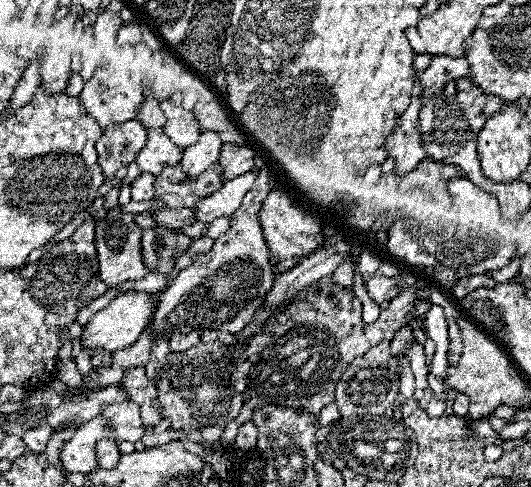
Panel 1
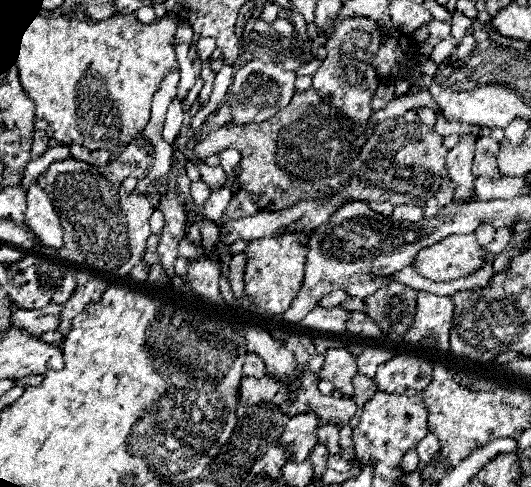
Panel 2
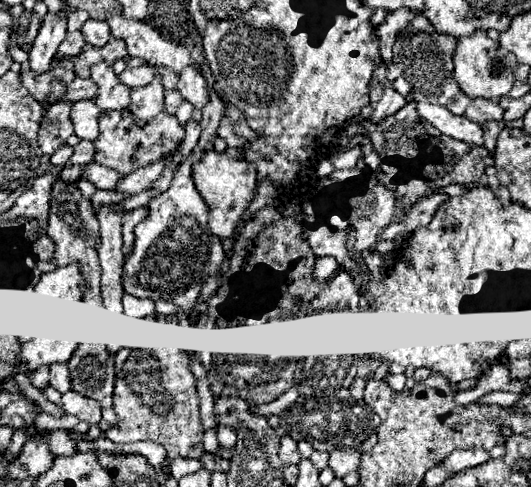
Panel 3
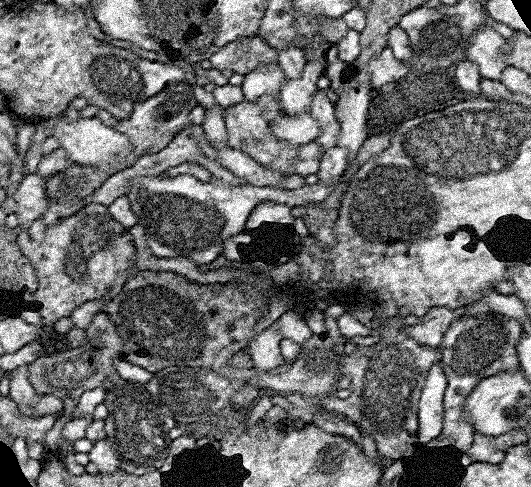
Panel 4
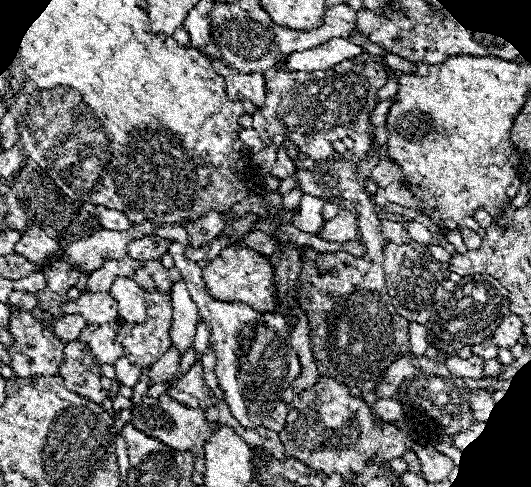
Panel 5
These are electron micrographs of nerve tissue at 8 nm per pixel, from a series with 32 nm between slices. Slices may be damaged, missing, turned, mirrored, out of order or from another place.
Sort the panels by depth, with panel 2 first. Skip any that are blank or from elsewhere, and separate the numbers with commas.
2, 1, 5, 4, 3

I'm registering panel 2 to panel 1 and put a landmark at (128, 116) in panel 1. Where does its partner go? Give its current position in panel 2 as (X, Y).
(388, 396)

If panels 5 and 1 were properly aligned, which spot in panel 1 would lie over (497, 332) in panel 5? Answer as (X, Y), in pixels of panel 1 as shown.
(372, 481)

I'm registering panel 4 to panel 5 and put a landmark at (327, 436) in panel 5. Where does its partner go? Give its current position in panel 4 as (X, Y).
(85, 250)

